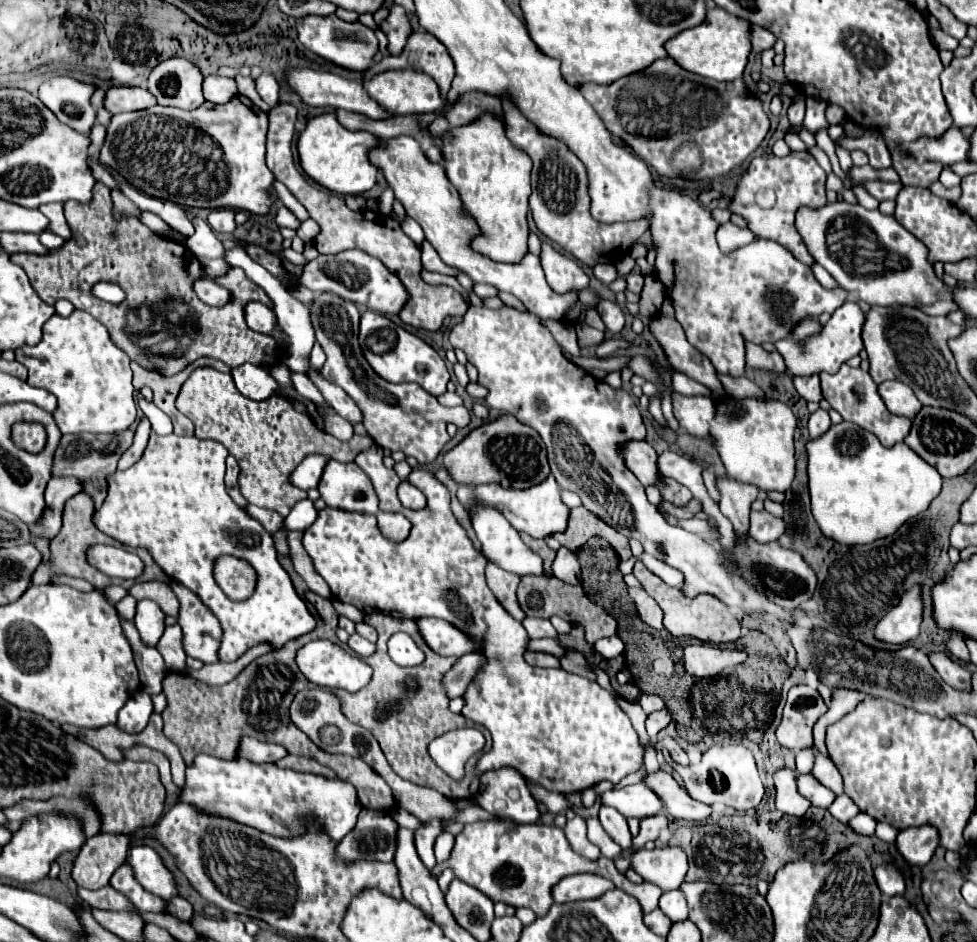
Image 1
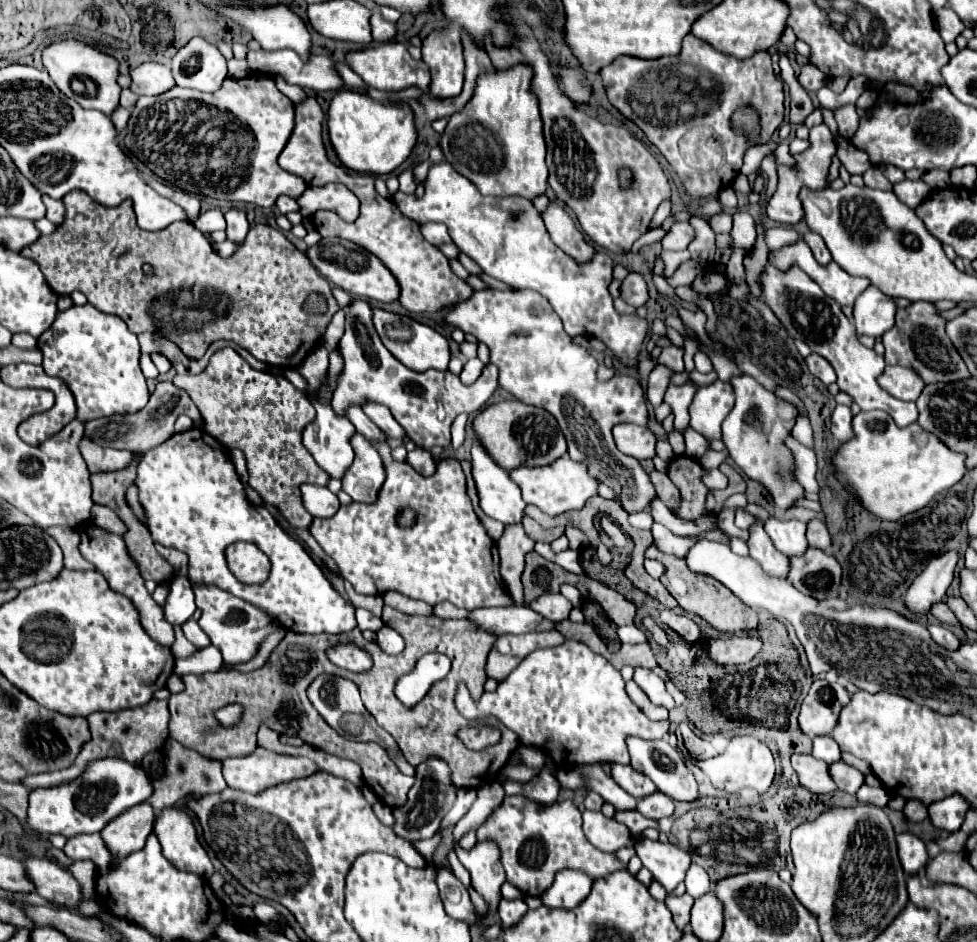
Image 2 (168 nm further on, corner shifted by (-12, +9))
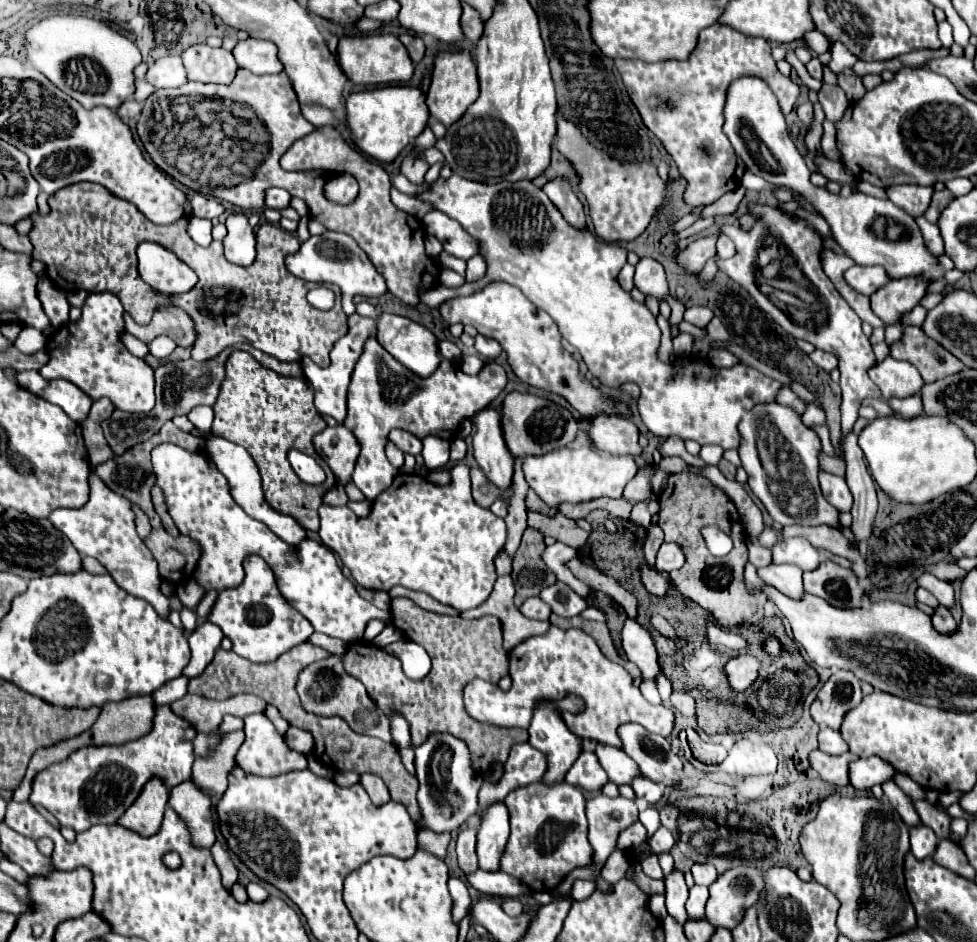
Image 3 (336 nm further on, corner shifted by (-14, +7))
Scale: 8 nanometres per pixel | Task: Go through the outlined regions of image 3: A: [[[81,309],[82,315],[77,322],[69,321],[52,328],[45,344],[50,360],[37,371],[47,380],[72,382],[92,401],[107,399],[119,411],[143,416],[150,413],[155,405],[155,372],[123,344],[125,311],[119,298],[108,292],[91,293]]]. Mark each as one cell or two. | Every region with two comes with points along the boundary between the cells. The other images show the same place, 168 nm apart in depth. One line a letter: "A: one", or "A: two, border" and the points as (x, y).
A: one

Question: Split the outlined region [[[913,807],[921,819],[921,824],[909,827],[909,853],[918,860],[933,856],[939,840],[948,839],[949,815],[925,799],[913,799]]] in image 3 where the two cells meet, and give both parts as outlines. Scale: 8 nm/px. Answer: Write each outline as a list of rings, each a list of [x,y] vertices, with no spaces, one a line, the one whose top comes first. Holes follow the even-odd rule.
[[[913,799],[913,807],[921,819],[923,826],[933,830],[939,840],[948,839],[949,836],[949,815],[925,799]]]
[[[921,823],[919,826],[909,827],[909,844],[909,853],[912,853],[918,860],[925,860],[933,856],[939,844],[939,838],[931,828]]]

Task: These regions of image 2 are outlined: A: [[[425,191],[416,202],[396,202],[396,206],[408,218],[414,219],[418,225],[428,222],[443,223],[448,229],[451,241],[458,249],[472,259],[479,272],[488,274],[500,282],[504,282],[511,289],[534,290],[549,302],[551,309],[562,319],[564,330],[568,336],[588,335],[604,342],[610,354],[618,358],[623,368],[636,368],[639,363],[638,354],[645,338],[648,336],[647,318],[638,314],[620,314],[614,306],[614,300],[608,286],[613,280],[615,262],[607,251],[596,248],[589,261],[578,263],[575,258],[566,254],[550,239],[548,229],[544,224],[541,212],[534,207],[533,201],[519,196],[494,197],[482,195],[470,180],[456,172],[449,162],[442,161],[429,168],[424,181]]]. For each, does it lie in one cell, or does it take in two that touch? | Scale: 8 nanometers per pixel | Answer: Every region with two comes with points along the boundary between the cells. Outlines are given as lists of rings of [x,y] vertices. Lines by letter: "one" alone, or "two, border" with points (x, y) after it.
A: one

